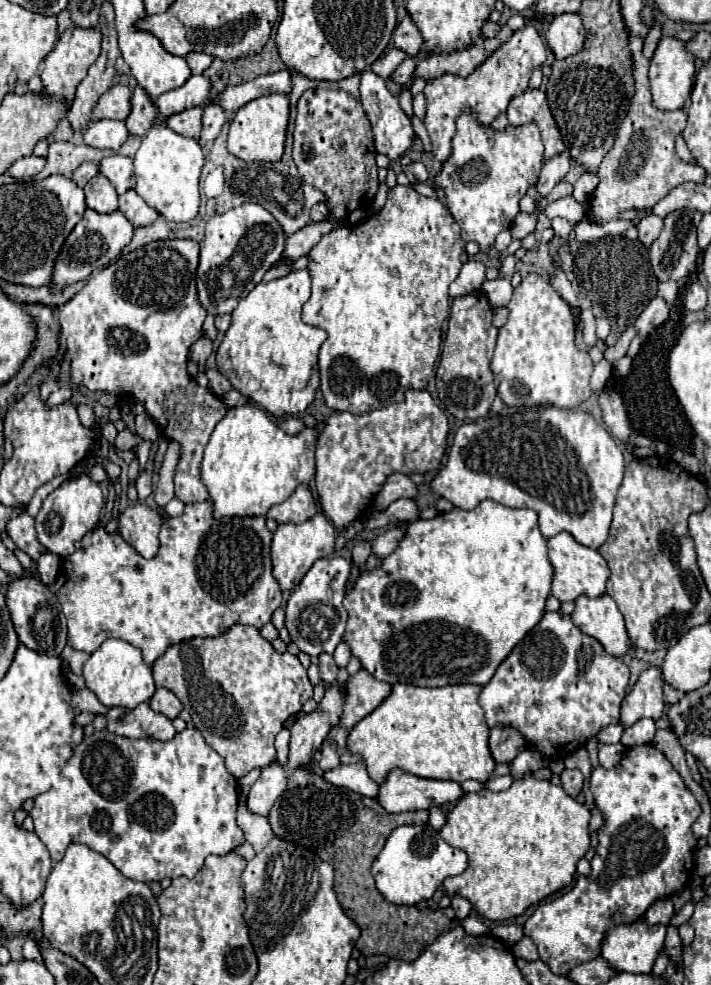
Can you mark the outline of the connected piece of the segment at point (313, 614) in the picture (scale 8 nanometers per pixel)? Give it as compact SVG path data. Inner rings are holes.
M340 556L320 558L302 578L298 588L290 594L286 604L286 628L292 642L308 656L318 656L322 652L332 654L340 644L346 626L346 610L342 606L346 594L346 582L350 576L350 562Z

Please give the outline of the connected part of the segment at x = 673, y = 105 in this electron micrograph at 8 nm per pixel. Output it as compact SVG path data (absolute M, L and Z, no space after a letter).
M662 38L652 60L650 60L650 70L648 70L648 82L650 82L650 92L652 92L652 104L660 110L678 110L682 108L692 92L694 84L694 56L686 54L682 50L682 42L676 38Z

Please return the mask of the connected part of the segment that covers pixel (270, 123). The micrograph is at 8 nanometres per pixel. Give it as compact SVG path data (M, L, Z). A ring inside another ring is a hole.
M268 94L260 96L242 108L238 108L230 118L228 132L228 152L242 160L258 160L258 162L278 162L284 154L288 126L288 98L284 94Z

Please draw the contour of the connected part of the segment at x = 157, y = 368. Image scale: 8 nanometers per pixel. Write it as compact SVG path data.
M158 240L158 242L152 242L148 246L142 246L126 256L120 256L114 264L110 264L108 268L96 272L88 282L86 286L74 296L70 298L62 308L60 308L60 326L62 326L62 336L66 338L66 348L68 348L68 356L72 360L72 384L80 386L84 384L88 390L104 390L104 392L112 392L112 394L120 394L124 396L126 400L134 398L134 400L140 400L144 402L146 406L146 412L152 416L152 420L162 428L162 434L166 438L172 438L172 440L178 440L180 446L182 446L182 454L180 454L180 462L178 462L178 468L176 468L176 476L174 476L174 486L176 486L176 498L182 498L184 504L190 504L190 502L202 502L202 500L208 500L208 494L206 494L206 488L202 486L202 480L200 480L200 462L202 462L202 450L216 426L218 420L224 418L226 414L226 404L222 402L222 398L218 398L214 392L210 392L210 388L202 388L198 386L186 372L186 362L188 362L188 348L190 344L194 344L204 332L202 332L202 322L206 318L206 310L202 310L202 304L198 302L198 294L196 294L196 268L198 268L198 254L200 254L200 246L198 242L194 240Z

